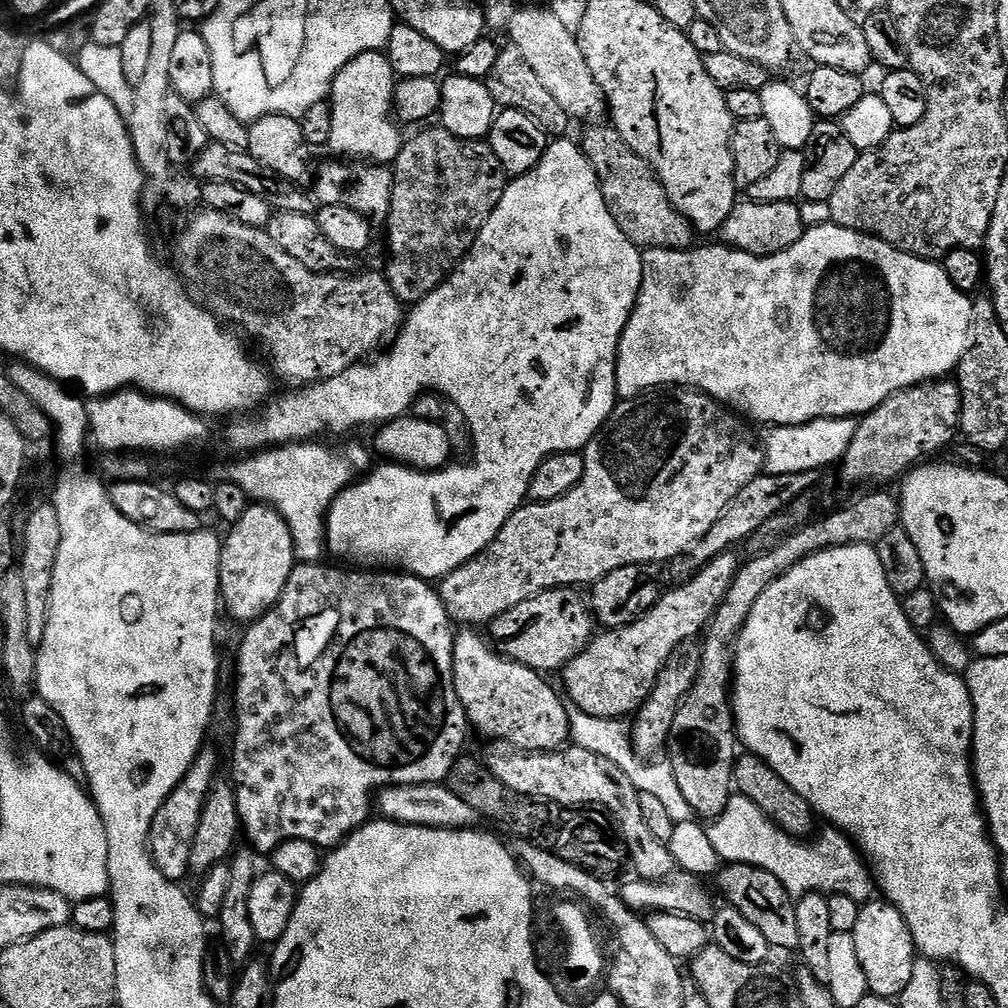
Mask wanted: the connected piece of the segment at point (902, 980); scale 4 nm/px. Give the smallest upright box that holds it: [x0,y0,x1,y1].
[852,898,918,998]

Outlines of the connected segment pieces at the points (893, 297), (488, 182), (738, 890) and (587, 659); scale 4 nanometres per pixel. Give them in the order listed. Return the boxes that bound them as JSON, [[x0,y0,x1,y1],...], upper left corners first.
[[616,222,974,425],[386,126,510,306],[714,863,799,949],[568,551,742,720]]

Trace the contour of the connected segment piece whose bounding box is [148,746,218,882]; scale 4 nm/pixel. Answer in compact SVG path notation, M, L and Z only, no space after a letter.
M201 747L200 753L196 755L196 760L182 778L182 782L178 782L178 786L169 794L166 802L162 802L158 814L154 814L154 822L148 835L148 846L152 850L152 857L158 870L162 870L162 874L168 880L184 882L184 879L190 876L188 863L190 846L194 842L194 830L198 830L202 806L212 791L212 785L218 779L216 752L208 747Z

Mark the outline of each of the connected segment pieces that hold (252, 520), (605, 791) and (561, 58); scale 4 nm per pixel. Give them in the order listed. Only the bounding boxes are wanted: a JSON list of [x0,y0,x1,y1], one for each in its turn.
[[220,502,298,622],[486,746,677,880],[507,6,590,121]]

